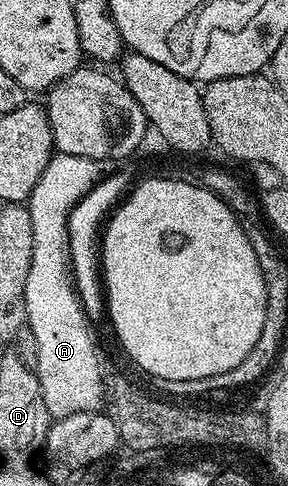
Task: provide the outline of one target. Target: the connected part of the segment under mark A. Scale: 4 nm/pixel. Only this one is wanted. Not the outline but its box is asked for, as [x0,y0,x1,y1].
[26,153,102,418]

